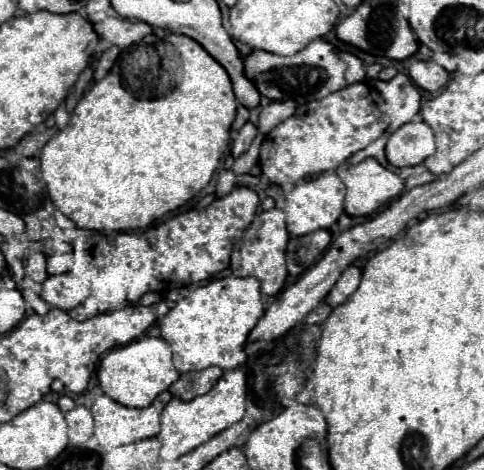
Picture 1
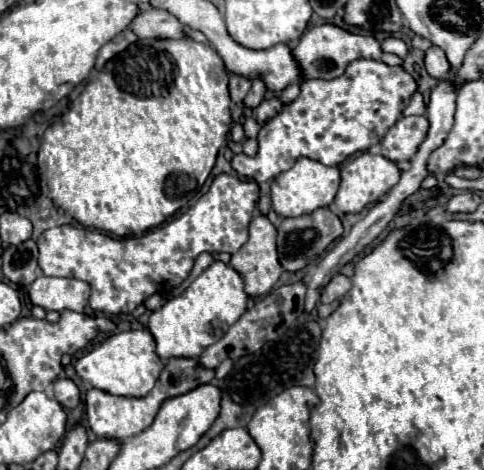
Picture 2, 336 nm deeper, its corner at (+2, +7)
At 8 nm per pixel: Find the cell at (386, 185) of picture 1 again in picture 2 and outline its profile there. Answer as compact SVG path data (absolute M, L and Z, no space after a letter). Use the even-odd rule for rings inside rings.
M362 152L356 158L342 164L342 182L340 182L340 190L338 190L338 210L360 212L368 204L378 202L390 188L394 188L398 184L398 180L400 180L400 170L392 160L388 160L384 156L374 156L374 154Z

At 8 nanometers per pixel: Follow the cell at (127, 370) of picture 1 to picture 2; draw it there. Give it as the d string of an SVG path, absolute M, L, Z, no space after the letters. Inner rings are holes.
M143 328L120 332L120 334L106 338L92 352L88 352L80 360L76 360L74 368L76 368L76 374L84 382L92 384L94 388L100 388L100 390L104 390L108 394L116 394L116 396L142 398L154 388L160 372L164 370L164 364L156 354L154 336L150 336L149 330Z

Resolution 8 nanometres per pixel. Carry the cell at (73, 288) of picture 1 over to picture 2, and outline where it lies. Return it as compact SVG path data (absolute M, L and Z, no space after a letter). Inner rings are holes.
M40 276L28 288L32 304L42 306L44 310L74 310L82 312L88 304L90 286L74 278L50 278Z

